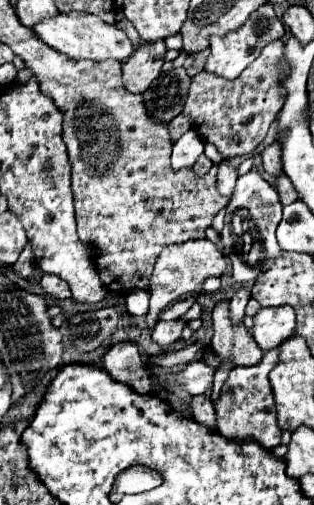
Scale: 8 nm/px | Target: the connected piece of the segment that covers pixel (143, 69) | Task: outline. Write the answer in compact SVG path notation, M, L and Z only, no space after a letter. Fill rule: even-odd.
M164 41L140 43L126 63L122 63L124 85L130 93L144 93L150 83L160 75L164 63Z

